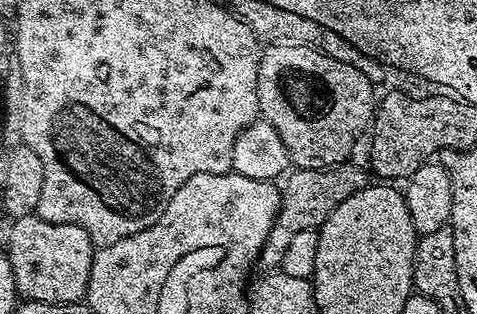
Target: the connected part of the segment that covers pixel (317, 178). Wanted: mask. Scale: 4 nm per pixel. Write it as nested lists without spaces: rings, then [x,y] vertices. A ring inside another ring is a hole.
[[[353,163],[332,164],[329,168],[298,168],[284,177],[285,188],[283,184],[280,189],[281,205],[259,257],[262,269],[280,269],[283,254],[287,254],[287,242],[291,242],[291,238],[295,238],[299,230],[320,229],[321,223],[333,213],[335,206],[339,206],[339,202],[369,187],[370,173],[364,167],[361,169],[359,165]]]

